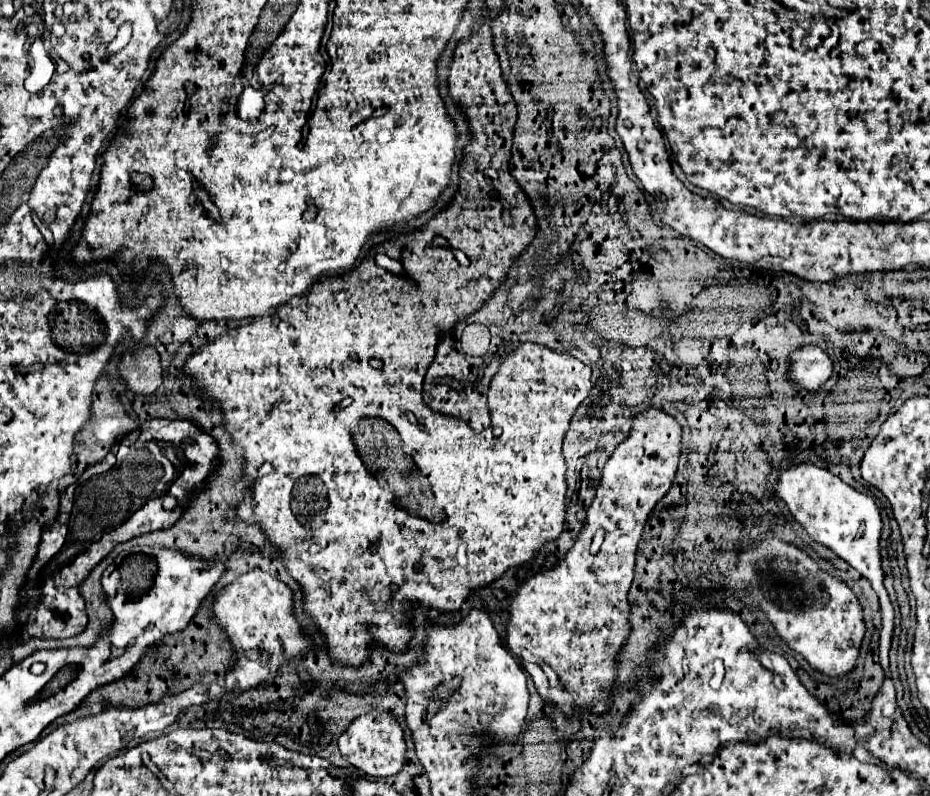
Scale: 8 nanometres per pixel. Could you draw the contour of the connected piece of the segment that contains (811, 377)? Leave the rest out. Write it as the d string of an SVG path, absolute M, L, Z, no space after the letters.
M799 346L789 354L789 380L797 382L807 392L817 392L833 374L831 356L815 346Z

